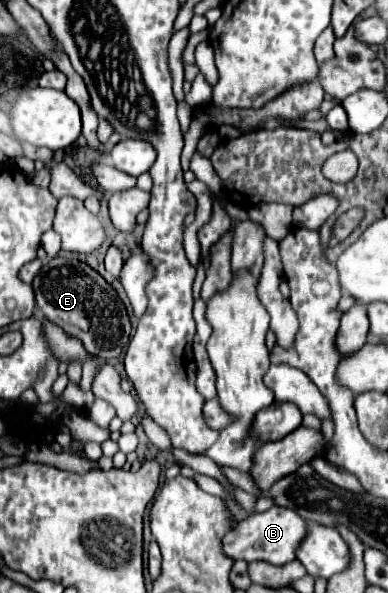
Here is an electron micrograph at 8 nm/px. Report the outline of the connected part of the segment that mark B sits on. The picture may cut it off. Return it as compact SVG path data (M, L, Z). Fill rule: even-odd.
M270 507L264 513L252 513L248 519L236 525L236 529L228 531L222 539L222 549L232 559L244 561L268 561L272 565L286 565L296 559L296 551L308 535L308 523L286 507Z

